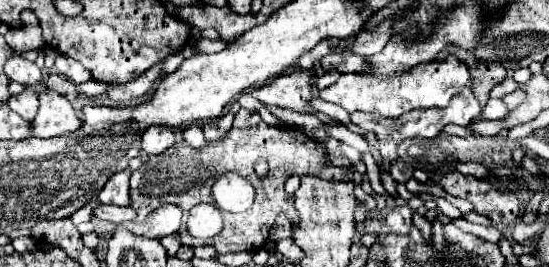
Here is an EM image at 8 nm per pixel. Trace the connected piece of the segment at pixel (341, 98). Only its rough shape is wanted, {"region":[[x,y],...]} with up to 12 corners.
{"region":[[453,55],[393,79],[343,73],[319,91],[345,111],[445,107],[469,69]]}

